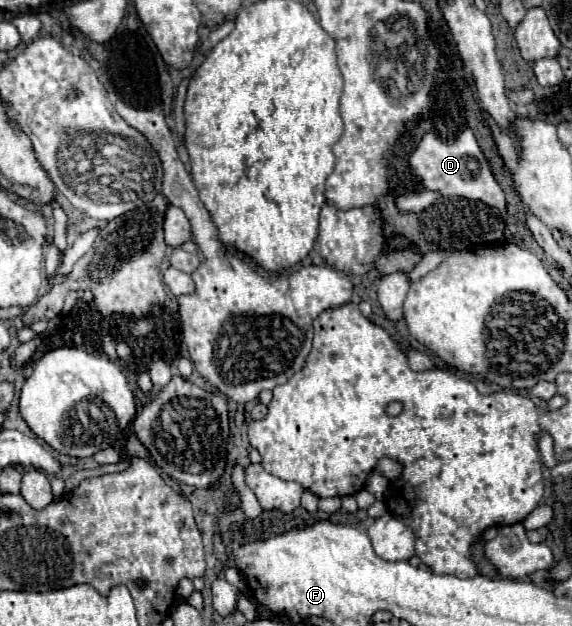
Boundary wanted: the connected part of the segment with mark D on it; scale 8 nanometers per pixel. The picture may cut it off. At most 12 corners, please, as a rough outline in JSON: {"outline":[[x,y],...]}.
{"outline":[[429,130],[409,158],[421,190],[505,208],[471,132]]}

